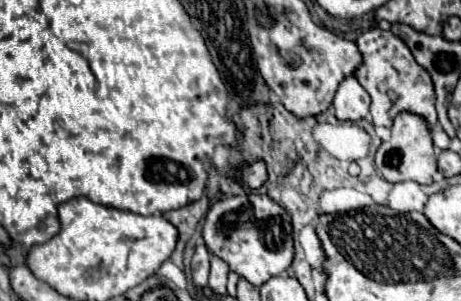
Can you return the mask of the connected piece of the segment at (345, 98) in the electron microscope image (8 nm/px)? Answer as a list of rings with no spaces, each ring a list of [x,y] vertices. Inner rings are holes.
[[[353,75],[345,77],[345,81],[341,81],[333,97],[335,117],[341,121],[359,121],[367,117],[369,105],[369,93],[359,85],[359,81]]]

